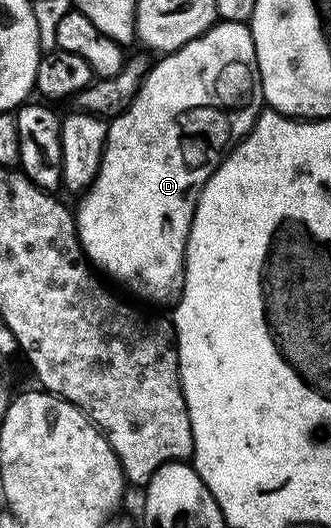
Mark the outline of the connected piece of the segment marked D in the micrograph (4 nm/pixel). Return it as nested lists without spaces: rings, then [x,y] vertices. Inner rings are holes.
[[[232,20],[216,22],[205,34],[190,40],[176,52],[166,53],[162,58],[150,65],[149,71],[139,85],[139,93],[133,98],[131,105],[110,121],[107,129],[107,145],[103,147],[103,157],[99,163],[99,172],[95,175],[90,188],[82,193],[79,209],[74,209],[75,228],[79,231],[79,244],[83,247],[83,255],[100,273],[108,272],[119,284],[124,284],[135,296],[143,300],[152,300],[155,304],[174,306],[183,295],[183,273],[187,267],[187,239],[191,233],[191,223],[195,217],[195,207],[207,179],[218,168],[220,159],[231,151],[233,145],[251,133],[255,119],[264,111],[263,87],[257,66],[257,50],[251,37],[251,29],[246,23],[238,24]]]

